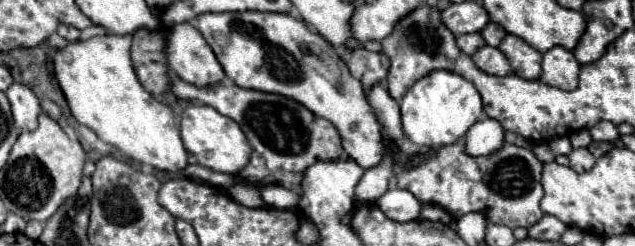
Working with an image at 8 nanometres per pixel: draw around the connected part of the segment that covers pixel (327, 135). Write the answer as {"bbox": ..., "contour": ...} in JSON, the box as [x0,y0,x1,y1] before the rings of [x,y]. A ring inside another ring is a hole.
{"bbox":[171,76,343,190],"contour":[[[171,76],[171,92],[179,100],[213,106],[217,112],[229,116],[239,124],[253,150],[253,160],[249,160],[249,164],[239,172],[239,176],[253,186],[277,184],[289,190],[299,190],[301,178],[305,176],[305,170],[313,162],[317,160],[333,162],[337,158],[343,158],[343,146],[337,128],[329,120],[315,116],[299,102],[285,98],[281,94],[245,90],[239,88],[237,84],[225,84],[225,82],[223,84],[217,82],[213,86],[201,88],[181,80],[179,76]]]}

